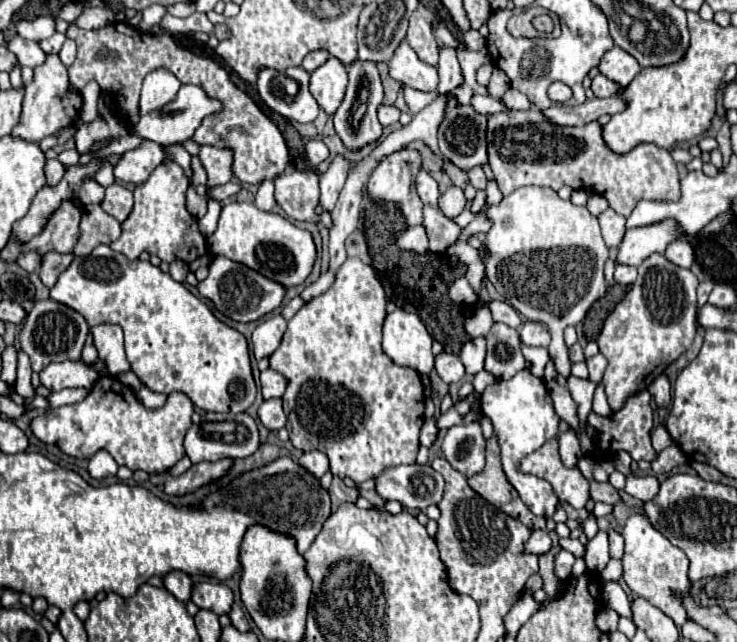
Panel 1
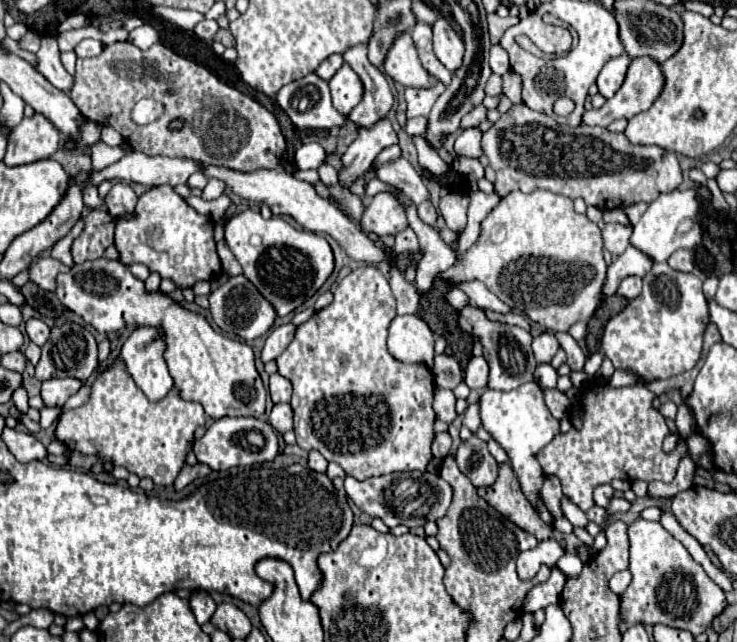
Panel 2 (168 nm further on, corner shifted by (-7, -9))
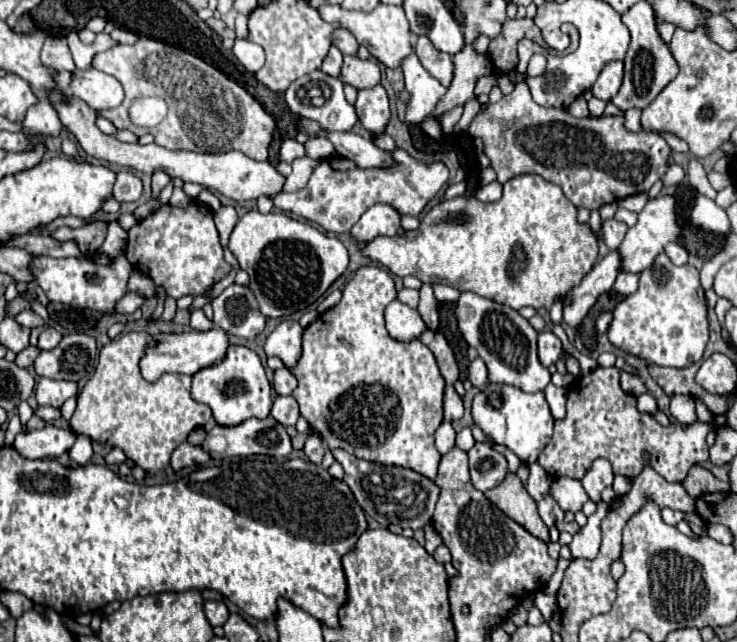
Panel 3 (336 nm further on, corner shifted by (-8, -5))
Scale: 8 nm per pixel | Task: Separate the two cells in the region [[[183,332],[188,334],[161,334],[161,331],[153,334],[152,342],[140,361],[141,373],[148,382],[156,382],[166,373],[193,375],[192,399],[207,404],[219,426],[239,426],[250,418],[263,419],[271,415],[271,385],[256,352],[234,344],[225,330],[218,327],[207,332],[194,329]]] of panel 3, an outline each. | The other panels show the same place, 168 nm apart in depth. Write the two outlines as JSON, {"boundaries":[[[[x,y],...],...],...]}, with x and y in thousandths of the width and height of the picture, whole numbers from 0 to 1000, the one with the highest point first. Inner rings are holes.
{"boundaries":[[[[296,509],[281,517],[269,517],[263,512],[248,517],[255,517],[255,520],[218,520],[218,516],[208,520],[206,533],[190,562],[191,581],[201,595],[212,595],[220,583],[225,581],[263,584],[277,573],[294,570],[305,561],[311,539],[318,536],[305,514]]],[[[311,539],[307,558],[300,567],[277,573],[262,584],[261,621],[281,629],[288,639],[293,662],[297,664],[324,664],[339,651],[361,651],[368,646],[370,621],[366,595],[353,562],[350,551],[334,539]]]]}

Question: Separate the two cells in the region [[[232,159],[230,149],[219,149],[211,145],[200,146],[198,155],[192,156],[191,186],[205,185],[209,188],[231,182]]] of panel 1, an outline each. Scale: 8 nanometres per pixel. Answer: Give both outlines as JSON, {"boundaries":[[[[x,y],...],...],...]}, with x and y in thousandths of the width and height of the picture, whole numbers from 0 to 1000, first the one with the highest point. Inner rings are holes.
{"boundaries":[[[[286,226],[271,227],[267,248],[282,271],[281,293],[313,283],[316,240],[312,232],[297,232]]],[[[261,243],[261,279],[259,279],[259,290],[267,288],[278,288],[281,290],[282,283],[282,271],[280,271],[280,265],[274,260],[271,249],[267,248],[267,243]]]]}

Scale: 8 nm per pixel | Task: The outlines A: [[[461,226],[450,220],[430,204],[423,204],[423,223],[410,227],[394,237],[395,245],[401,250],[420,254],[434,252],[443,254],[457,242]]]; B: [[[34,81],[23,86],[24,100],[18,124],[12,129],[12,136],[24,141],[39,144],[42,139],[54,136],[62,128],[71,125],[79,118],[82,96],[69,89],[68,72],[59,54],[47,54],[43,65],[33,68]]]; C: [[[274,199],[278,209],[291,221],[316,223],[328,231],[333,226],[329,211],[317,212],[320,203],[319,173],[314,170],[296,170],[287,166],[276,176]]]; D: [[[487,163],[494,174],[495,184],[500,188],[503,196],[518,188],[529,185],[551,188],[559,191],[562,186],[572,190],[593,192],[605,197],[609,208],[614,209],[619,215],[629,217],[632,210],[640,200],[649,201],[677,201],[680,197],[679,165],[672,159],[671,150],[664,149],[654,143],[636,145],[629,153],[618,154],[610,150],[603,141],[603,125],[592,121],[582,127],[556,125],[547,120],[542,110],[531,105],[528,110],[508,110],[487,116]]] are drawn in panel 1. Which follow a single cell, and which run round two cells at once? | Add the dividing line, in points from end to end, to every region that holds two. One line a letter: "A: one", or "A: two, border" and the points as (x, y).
A: two, border (421, 223), (427, 237), (429, 251)
B: one
C: one
D: one

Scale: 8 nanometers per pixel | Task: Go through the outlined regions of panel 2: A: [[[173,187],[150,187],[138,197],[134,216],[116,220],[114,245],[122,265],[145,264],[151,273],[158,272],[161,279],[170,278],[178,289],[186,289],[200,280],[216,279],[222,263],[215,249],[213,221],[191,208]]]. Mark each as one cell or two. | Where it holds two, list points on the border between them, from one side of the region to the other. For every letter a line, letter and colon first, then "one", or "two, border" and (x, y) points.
A: one

